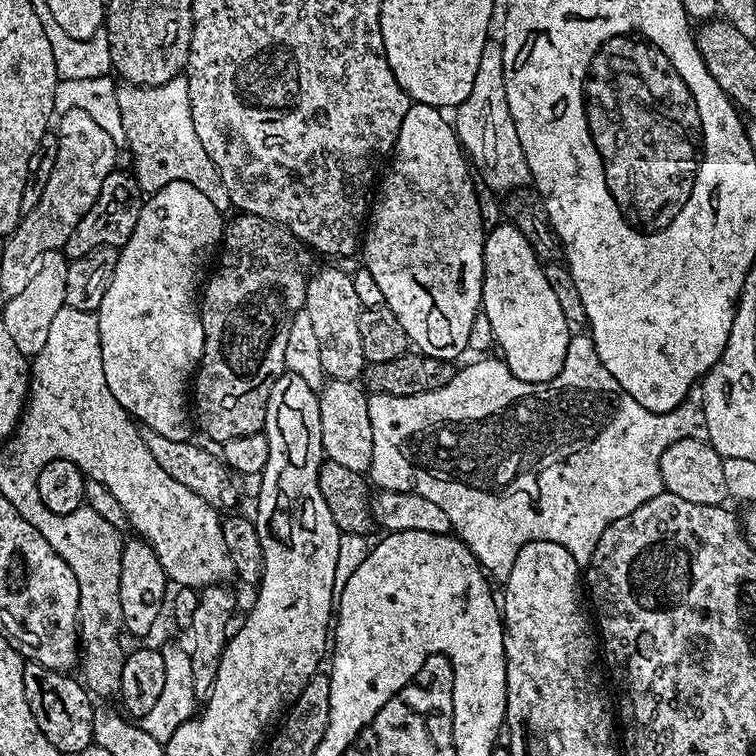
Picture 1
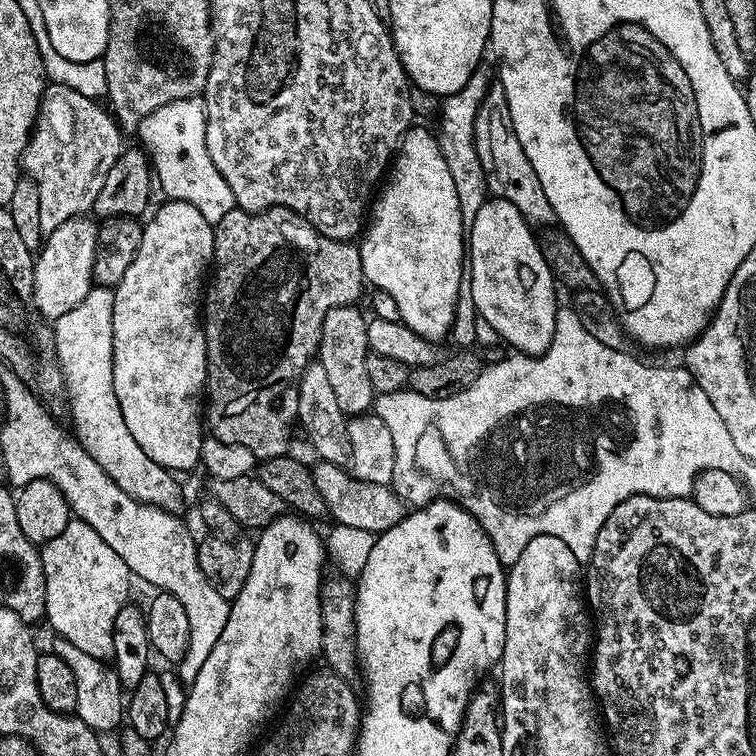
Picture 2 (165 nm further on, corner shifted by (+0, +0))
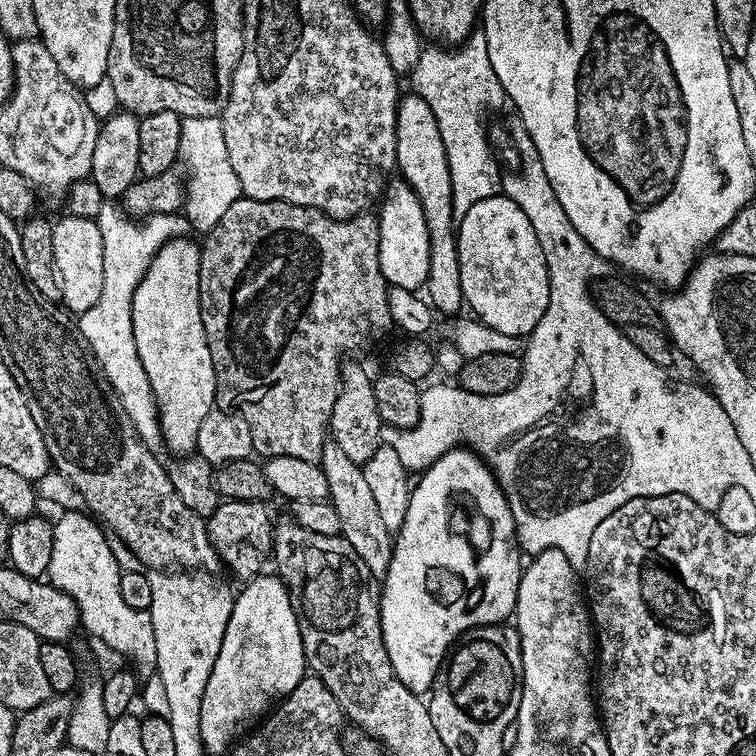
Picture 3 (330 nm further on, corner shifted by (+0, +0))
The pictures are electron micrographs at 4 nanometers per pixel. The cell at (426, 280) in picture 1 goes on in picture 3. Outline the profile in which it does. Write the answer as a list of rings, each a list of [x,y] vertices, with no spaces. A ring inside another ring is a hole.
[[[402,178],[393,179],[382,193],[379,208],[380,273],[391,286],[402,286],[411,292],[423,289],[430,274],[430,234],[426,230],[426,214],[422,214],[422,202],[418,202],[418,194],[414,194],[414,190]]]

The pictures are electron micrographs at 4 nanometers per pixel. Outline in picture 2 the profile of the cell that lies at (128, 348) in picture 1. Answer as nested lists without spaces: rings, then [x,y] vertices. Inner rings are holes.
[[[168,200],[164,202],[156,214],[143,225],[142,243],[138,253],[134,256],[134,262],[130,264],[122,282],[116,285],[112,297],[114,298],[114,354],[112,355],[112,369],[114,370],[114,394],[118,398],[118,406],[122,410],[122,418],[126,418],[126,430],[130,430],[134,440],[138,442],[149,458],[162,465],[168,471],[181,474],[186,470],[197,467],[200,464],[201,446],[204,441],[204,420],[202,417],[202,401],[206,396],[208,383],[208,351],[206,350],[206,338],[202,327],[202,281],[203,274],[211,265],[215,252],[213,242],[215,240],[215,227],[206,222],[194,206],[181,200]]]

